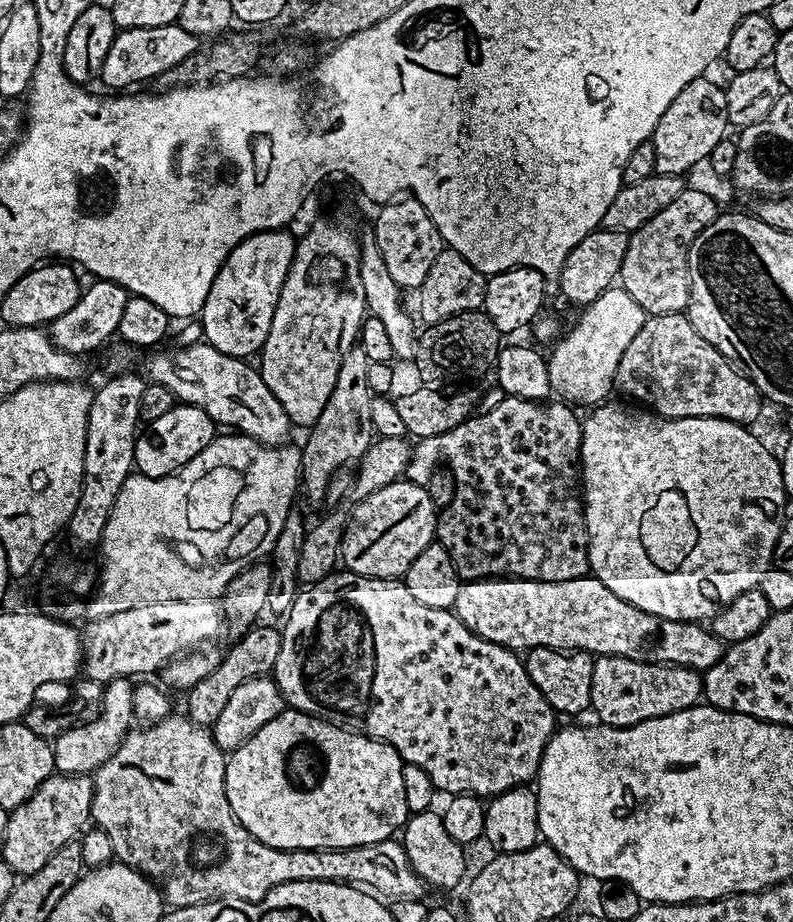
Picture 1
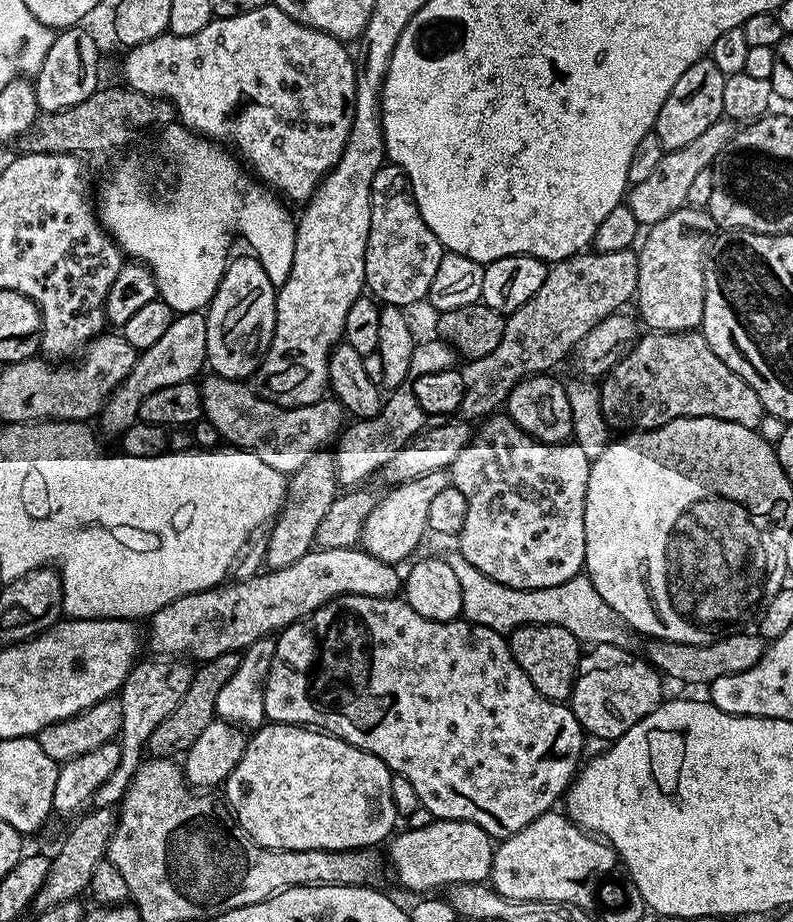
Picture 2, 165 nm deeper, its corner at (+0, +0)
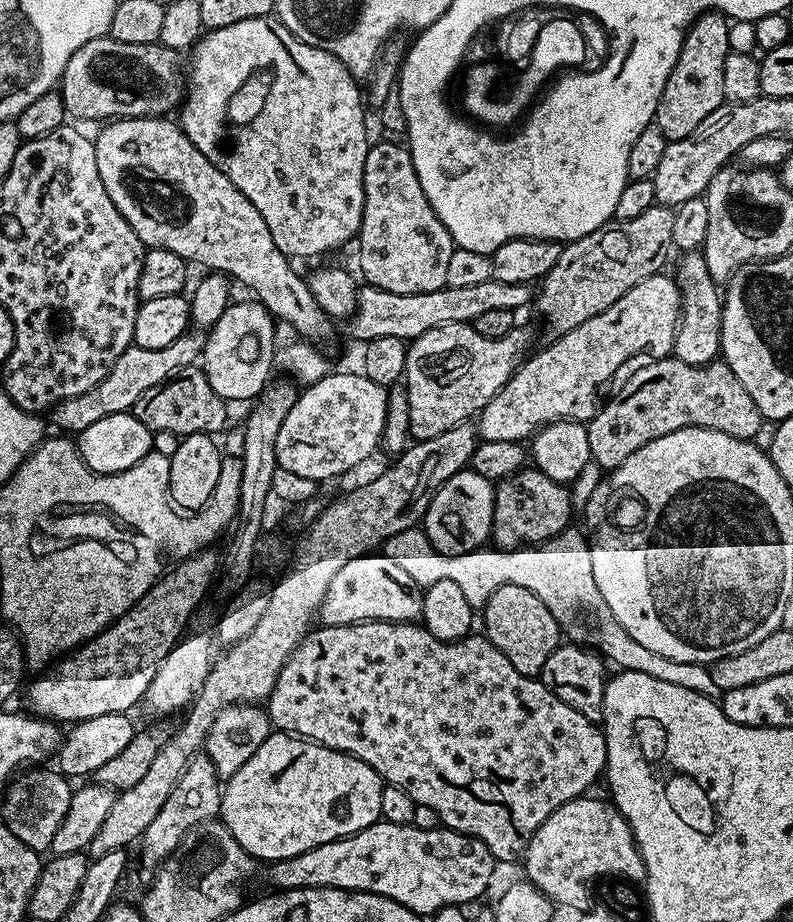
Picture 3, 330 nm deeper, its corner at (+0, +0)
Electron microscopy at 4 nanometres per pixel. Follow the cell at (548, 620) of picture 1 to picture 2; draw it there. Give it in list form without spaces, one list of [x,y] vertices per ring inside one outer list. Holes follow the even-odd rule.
[[[737,630],[721,640],[709,644],[687,644],[686,642],[670,642],[669,640],[649,639],[646,658],[657,672],[663,674],[669,681],[681,680],[684,684],[701,684],[707,686],[714,678],[726,678],[726,674],[742,674],[742,670],[750,670],[754,662],[762,658],[766,647],[763,636],[755,631]]]

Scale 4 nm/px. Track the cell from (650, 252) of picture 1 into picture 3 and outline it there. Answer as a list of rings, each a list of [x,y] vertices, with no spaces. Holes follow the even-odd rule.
[[[699,251],[685,252],[679,257],[680,265],[674,279],[680,287],[680,322],[676,341],[672,344],[675,359],[691,364],[710,364],[720,356],[722,342],[722,303],[717,281],[712,279],[703,255]],[[717,288],[717,292],[716,292]]]

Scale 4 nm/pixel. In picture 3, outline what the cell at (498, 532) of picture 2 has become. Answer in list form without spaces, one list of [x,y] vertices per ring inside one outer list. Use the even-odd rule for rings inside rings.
[[[525,466],[515,476],[499,481],[495,485],[493,498],[493,520],[490,540],[495,547],[511,550],[521,546],[539,546],[546,540],[552,540],[558,533],[569,527],[568,520],[574,515],[572,493],[565,485],[554,482],[538,471],[534,466]]]

